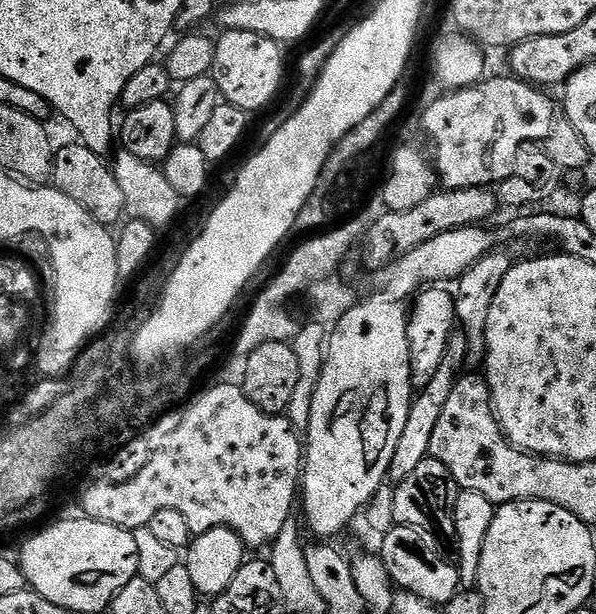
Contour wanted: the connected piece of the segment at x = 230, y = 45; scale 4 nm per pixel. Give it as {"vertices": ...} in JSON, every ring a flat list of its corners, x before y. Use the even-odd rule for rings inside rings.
{"vertices":[[231,29,222,31,221,37,216,37,215,60,213,62,212,78,221,91,224,103,234,104,244,112,256,114,260,108,265,108,277,96,281,88,281,75,285,72,285,56,281,53,282,45,261,33,251,33,247,30]]}

